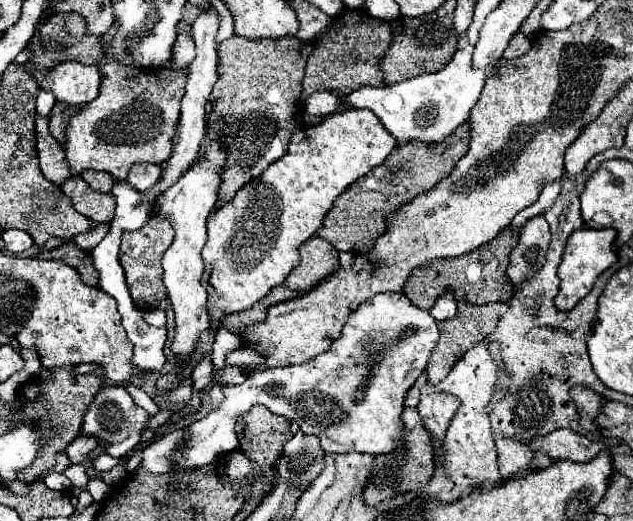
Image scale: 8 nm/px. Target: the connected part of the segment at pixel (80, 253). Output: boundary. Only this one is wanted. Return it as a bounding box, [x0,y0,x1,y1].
[35,242,99,286]

